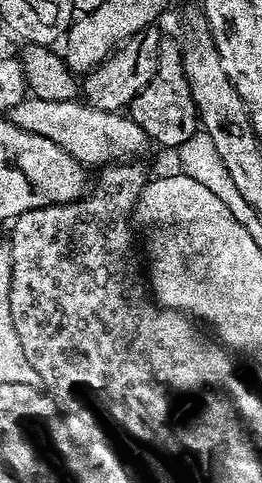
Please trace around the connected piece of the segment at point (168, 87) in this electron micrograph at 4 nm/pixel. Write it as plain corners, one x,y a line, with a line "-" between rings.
163,39
156,74
130,103
128,115
146,131
147,137
166,148
177,150
182,143
200,131
198,107
194,104
192,90
188,86
188,78
184,74
184,58
182,46
177,39

